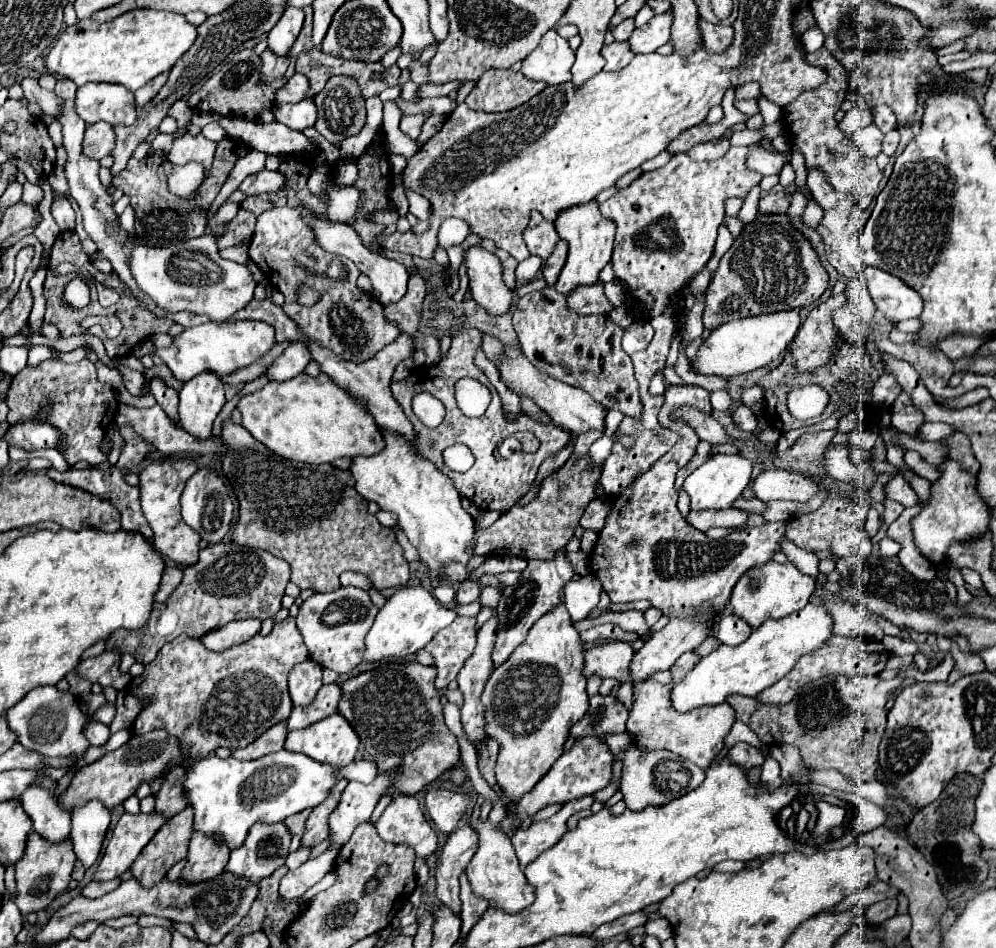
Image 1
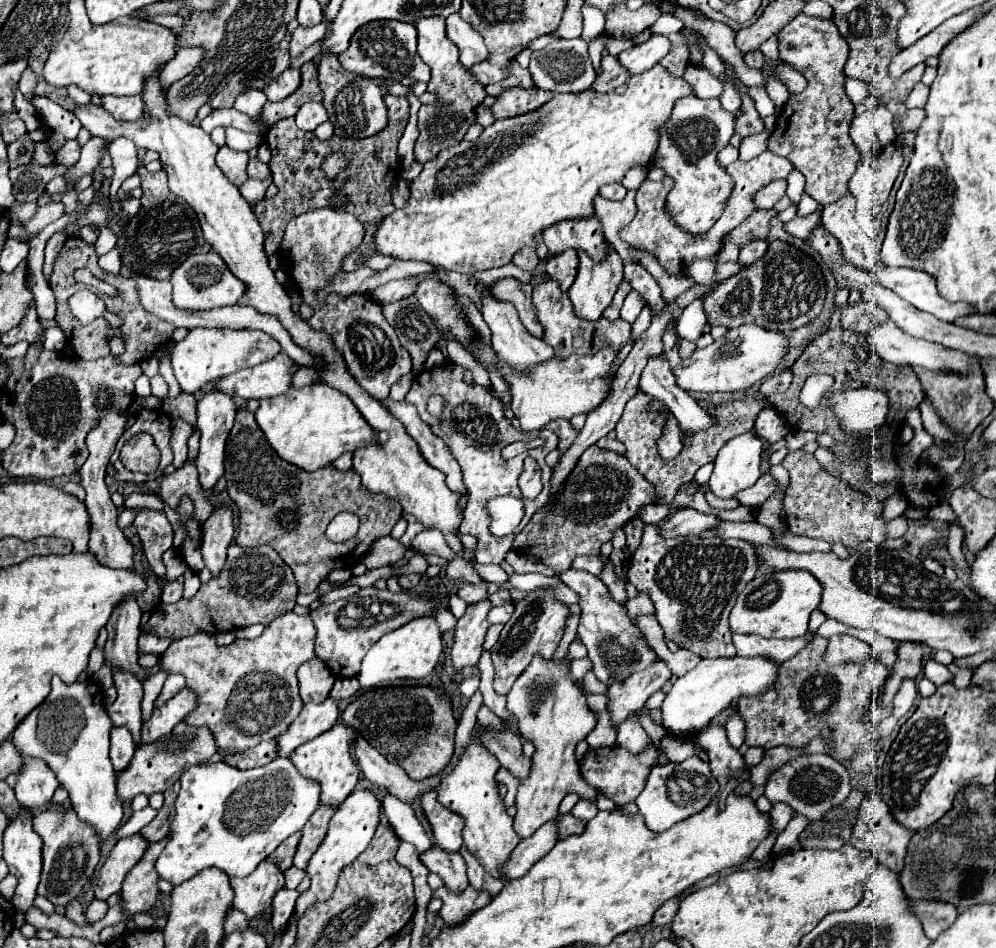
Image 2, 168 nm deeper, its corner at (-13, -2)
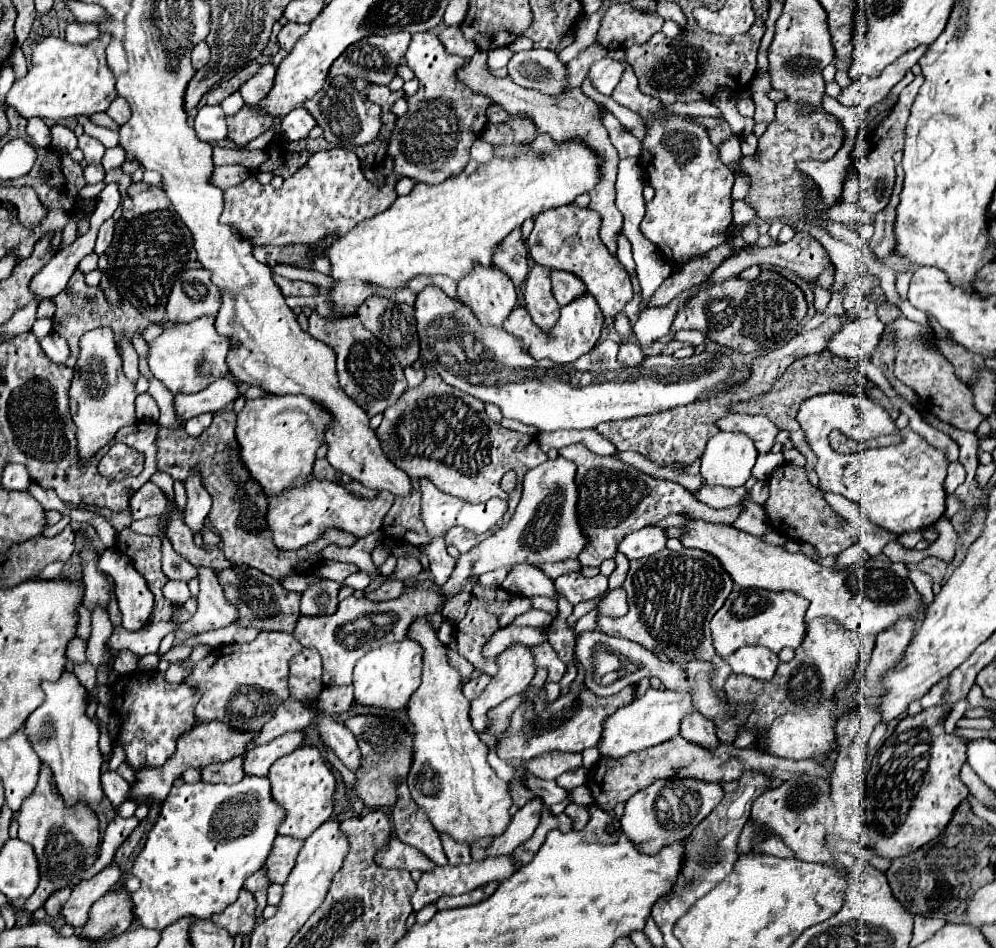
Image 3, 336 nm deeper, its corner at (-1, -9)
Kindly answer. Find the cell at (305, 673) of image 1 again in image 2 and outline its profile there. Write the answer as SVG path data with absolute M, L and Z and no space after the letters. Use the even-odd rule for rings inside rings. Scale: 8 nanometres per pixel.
M319 658L303 662L303 666L299 666L297 670L297 678L303 702L315 702L315 704L329 698L331 686L335 682L335 676L331 674L331 670L327 670L327 666L323 666Z

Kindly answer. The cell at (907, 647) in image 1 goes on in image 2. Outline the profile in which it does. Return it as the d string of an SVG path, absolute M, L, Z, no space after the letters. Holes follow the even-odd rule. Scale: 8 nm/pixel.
M954 663L947 666L949 671L953 673L953 685L959 689L967 689L971 687L972 670L959 668Z

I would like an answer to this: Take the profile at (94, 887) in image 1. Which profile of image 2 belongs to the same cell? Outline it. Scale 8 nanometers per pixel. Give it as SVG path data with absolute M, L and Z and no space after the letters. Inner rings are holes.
M93 900L93 902L89 904L89 908L87 908L87 920L89 920L89 924L101 920L105 914L107 914L107 902Z

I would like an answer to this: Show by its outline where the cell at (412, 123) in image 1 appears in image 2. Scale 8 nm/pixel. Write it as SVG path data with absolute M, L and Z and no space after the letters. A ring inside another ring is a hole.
M431 16L431 18L417 20L415 28L419 32L419 56L431 68L431 80L429 80L427 90L439 98L435 104L423 104L419 108L419 122L417 122L419 138L415 142L415 158L417 162L425 164L431 158L437 158L439 150L447 150L447 146L455 146L455 142L463 140L469 126L475 124L475 108L485 100L487 92L485 92L485 86L479 84L461 66L459 50L445 36L443 18Z

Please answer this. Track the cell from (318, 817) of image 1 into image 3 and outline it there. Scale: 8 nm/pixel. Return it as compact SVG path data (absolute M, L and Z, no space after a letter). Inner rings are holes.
M281 835L275 839L273 851L269 853L269 857L265 861L267 877L271 883L285 883L287 881L287 877L295 865L295 857L301 847L303 847L303 841L295 839L295 837Z

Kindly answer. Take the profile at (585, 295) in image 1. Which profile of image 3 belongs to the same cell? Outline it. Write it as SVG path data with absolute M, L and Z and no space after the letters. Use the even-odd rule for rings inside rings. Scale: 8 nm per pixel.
M571 203L541 213L535 219L535 227L527 239L527 247L535 263L545 265L549 269L563 269L575 273L585 283L587 291L597 299L603 317L613 317L633 297L633 291L627 271L601 241L599 227L601 217L595 211L581 209L575 203Z

